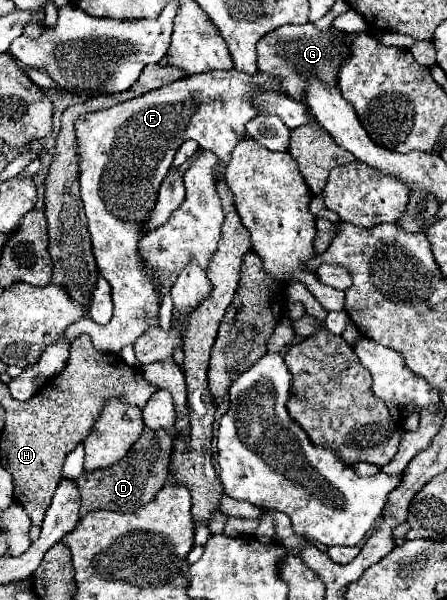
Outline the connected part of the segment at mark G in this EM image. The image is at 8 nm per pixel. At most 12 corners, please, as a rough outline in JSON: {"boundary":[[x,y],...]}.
{"boundary":[[279,26],[257,44],[261,72],[305,102],[307,76],[337,82],[341,32]]}

